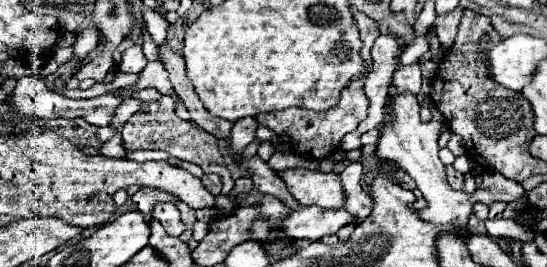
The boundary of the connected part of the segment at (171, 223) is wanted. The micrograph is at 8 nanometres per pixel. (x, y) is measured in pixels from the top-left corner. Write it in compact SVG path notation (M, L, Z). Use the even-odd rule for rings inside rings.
M156 204L156 208L152 210L152 218L158 220L170 236L180 236L186 230L180 220L180 212L174 204Z

